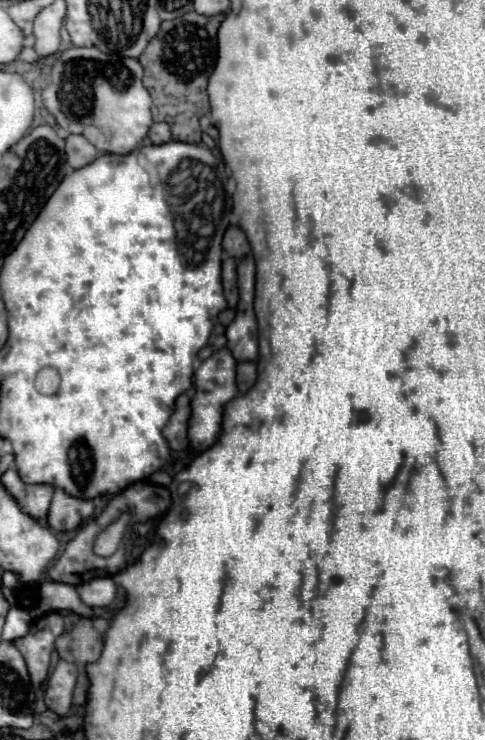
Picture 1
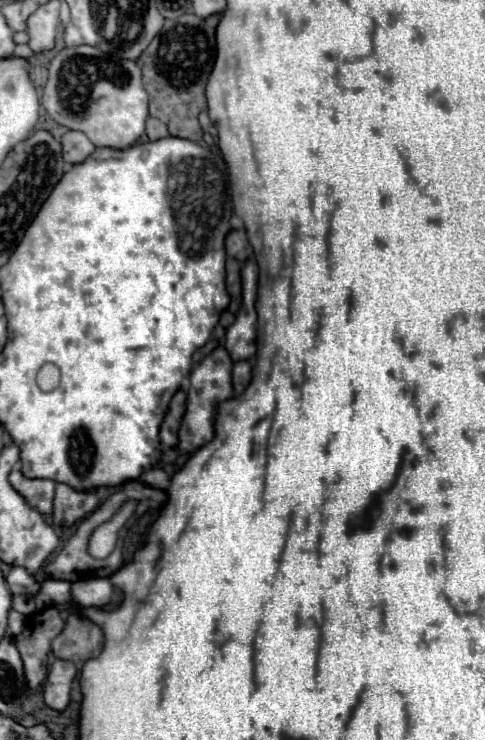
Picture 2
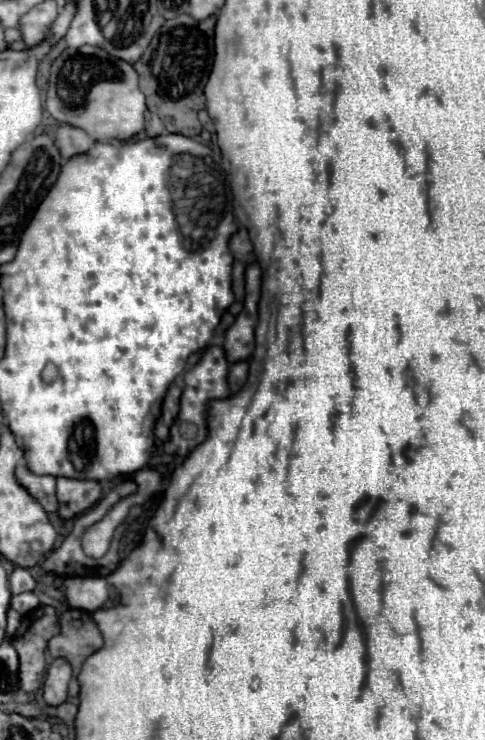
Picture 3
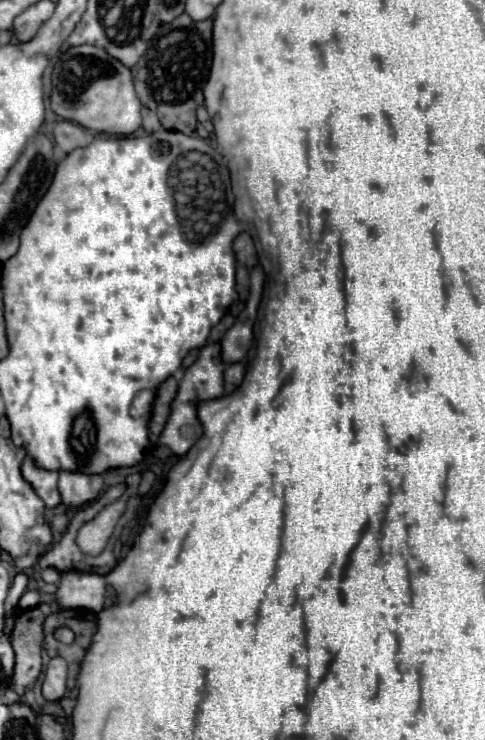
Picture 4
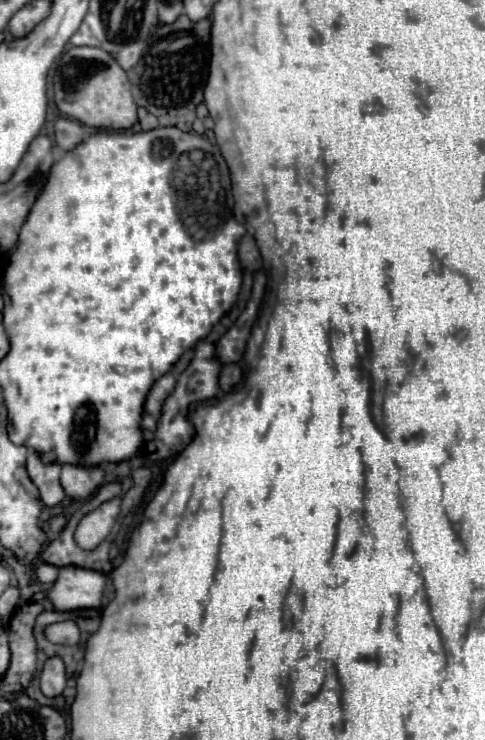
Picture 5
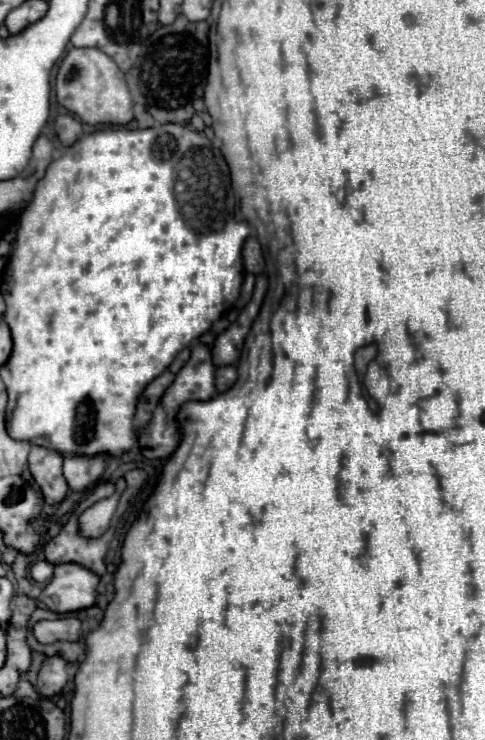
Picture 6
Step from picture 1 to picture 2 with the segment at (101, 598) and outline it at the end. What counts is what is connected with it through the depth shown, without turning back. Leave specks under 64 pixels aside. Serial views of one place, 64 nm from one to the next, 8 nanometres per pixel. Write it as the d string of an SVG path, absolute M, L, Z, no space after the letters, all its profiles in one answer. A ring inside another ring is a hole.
M92 578L92 580L80 580L72 584L72 598L74 604L80 608L90 606L106 606L112 596L112 584L108 578Z

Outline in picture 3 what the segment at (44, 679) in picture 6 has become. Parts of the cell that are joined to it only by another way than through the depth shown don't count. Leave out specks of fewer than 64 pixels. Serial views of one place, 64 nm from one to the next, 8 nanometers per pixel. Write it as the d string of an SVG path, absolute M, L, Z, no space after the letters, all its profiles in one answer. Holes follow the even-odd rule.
M56 658L46 674L44 700L50 706L60 706L68 698L68 682L72 678L72 666L64 658Z

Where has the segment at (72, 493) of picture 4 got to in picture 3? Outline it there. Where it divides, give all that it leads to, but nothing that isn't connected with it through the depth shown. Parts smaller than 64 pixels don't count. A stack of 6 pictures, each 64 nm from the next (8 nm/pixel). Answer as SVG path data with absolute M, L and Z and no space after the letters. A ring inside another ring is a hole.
M58 478L56 496L58 496L60 520L70 520L80 516L88 508L92 508L100 500L102 488L100 488L100 482L94 482L94 480Z

